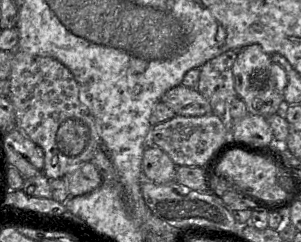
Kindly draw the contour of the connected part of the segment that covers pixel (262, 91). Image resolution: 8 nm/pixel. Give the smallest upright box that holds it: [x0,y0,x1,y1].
[232,44,285,118]

